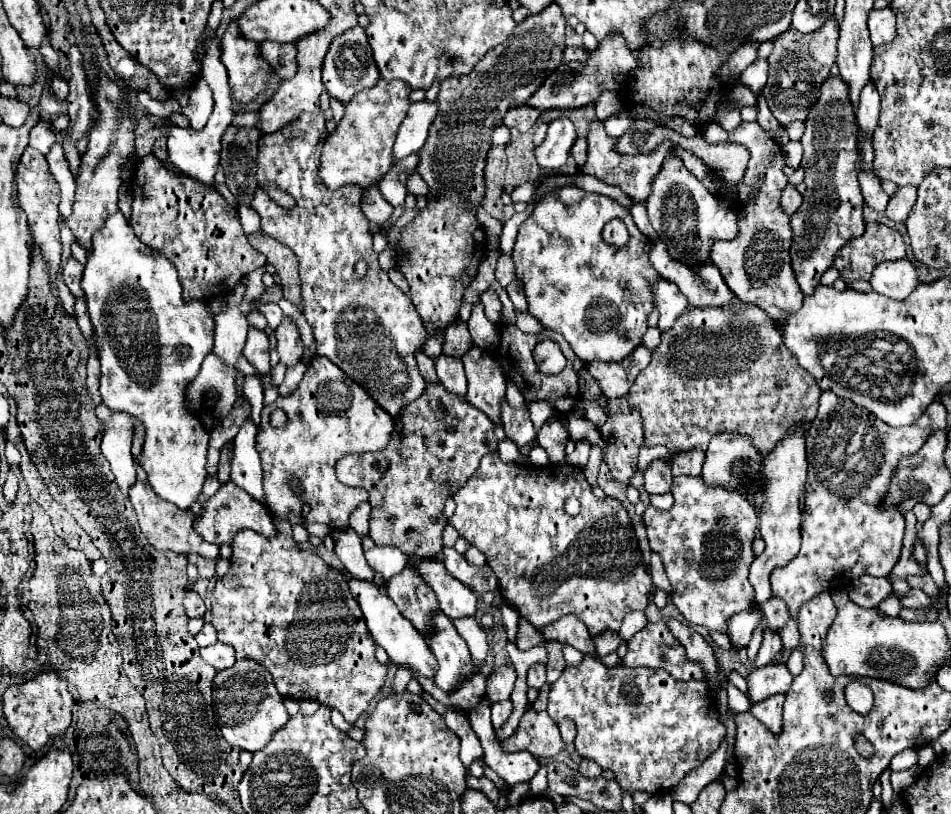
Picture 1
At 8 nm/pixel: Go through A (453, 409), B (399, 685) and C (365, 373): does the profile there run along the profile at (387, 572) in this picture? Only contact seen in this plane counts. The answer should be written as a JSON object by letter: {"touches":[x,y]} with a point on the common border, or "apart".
{"A":{"touches":[393,546]},"B":"apart","C":"apart"}

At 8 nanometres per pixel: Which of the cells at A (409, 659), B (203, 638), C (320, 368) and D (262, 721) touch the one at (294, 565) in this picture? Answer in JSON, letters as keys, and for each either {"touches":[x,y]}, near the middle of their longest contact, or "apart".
{"A":{"touches":[360,611]},"B":{"touches":[215,631]},"C":{"touches":[284,520]},"D":{"touches":[267,671]}}

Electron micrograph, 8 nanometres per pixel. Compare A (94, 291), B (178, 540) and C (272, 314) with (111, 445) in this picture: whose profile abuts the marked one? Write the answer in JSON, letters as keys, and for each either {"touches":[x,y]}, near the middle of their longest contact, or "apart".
{"A":{"touches":[119,410]},"B":{"touches":[135,480]},"C":"apart"}

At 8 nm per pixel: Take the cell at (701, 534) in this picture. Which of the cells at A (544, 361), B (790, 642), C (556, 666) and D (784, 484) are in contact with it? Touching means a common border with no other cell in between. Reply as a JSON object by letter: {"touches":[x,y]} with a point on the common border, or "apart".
{"A":"apart","B":"apart","C":"apart","D":{"touches":[749,581]}}

